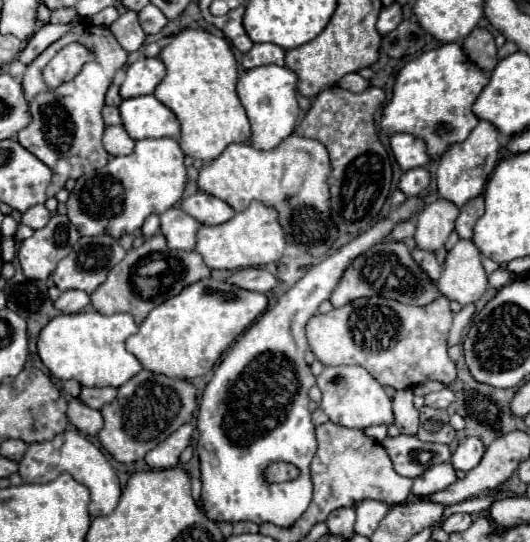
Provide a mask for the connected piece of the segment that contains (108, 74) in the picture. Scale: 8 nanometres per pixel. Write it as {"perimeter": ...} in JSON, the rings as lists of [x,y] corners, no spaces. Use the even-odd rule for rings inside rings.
{"perimeter":[[[82,21],[78,27],[66,33],[60,41],[52,43],[28,65],[22,77],[22,85],[26,99],[30,103],[32,123],[18,133],[18,141],[24,149],[28,149],[34,157],[38,157],[44,165],[52,169],[52,181],[48,185],[50,197],[54,197],[66,185],[68,179],[78,179],[106,165],[108,153],[102,147],[102,133],[106,127],[102,119],[102,107],[106,91],[114,79],[114,73],[126,65],[126,59],[128,53],[122,49],[122,45],[118,45],[116,37],[110,33],[108,27]],[[62,41],[80,41],[82,45],[90,47],[96,53],[96,59],[92,63],[86,63],[72,81],[60,85],[58,89],[48,89],[46,83],[42,81],[42,69],[62,49]]]}

